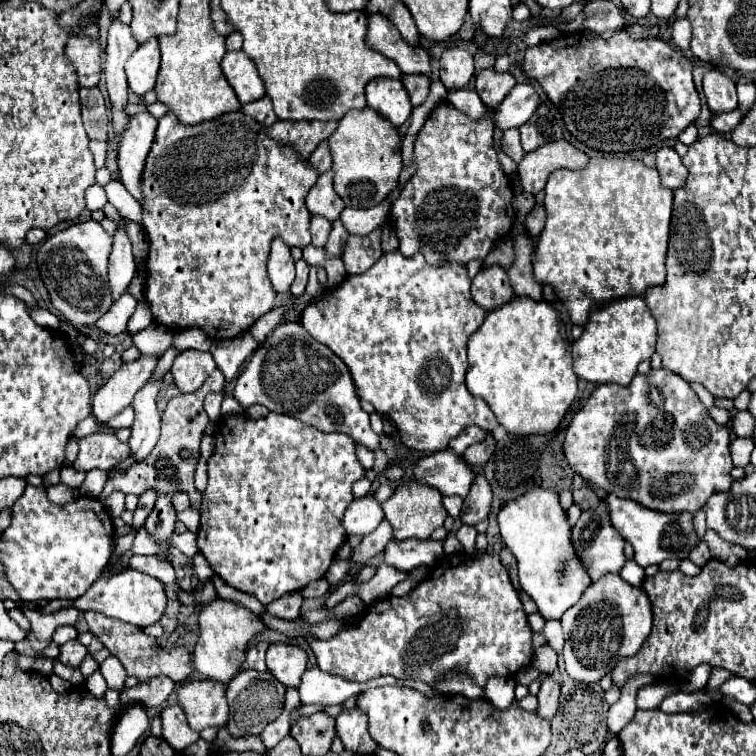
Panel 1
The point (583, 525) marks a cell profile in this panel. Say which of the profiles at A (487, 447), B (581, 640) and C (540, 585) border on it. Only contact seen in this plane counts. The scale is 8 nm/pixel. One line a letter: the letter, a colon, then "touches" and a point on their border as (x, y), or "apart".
A: apart
B: touches (604, 575)
C: touches (578, 556)

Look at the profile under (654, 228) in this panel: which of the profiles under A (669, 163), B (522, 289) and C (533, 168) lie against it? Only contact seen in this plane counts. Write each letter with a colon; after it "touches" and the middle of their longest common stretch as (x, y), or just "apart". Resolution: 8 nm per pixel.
A: touches (660, 181)
B: touches (534, 274)
C: touches (564, 168)

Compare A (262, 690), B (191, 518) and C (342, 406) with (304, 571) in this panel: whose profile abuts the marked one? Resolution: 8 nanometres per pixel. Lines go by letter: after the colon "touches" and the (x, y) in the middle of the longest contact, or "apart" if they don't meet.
A: apart
B: touches (199, 521)
C: touches (312, 426)

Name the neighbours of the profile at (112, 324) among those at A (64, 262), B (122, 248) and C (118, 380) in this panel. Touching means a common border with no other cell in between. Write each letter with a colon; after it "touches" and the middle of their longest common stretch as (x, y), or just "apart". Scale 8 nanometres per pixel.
A: touches (104, 313)
B: touches (120, 295)
C: apart

